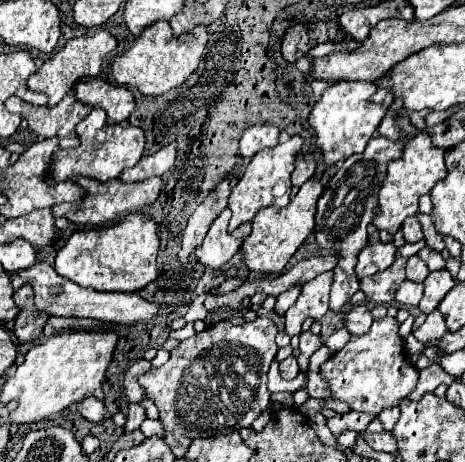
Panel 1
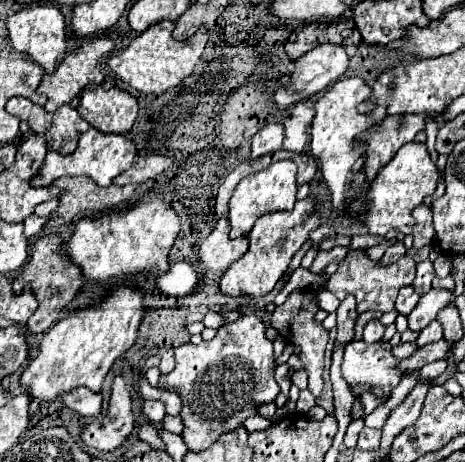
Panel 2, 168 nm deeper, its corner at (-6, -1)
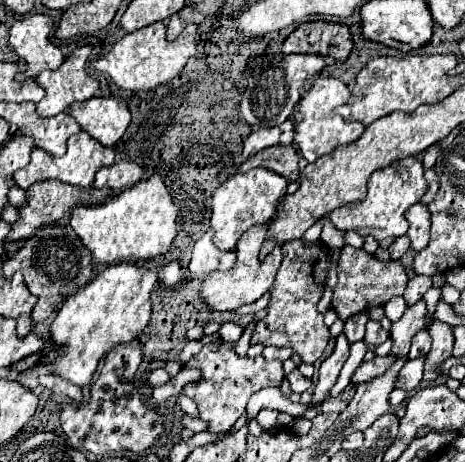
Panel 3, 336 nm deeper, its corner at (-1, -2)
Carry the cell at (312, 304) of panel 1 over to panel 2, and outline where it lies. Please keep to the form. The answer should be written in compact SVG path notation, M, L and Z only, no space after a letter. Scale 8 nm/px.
M350 249L348 255L340 261L340 267L338 271L328 279L326 283L326 289L332 291L340 301L346 297L346 295L354 295L356 297L356 303L358 303L358 313L364 313L368 309L374 309L374 311L392 311L394 309L394 301L396 301L396 295L400 291L400 287L406 287L406 285L412 285L416 277L416 263L412 257L404 255L400 261L396 263L390 263L390 265L382 265L380 261L372 261L364 249Z

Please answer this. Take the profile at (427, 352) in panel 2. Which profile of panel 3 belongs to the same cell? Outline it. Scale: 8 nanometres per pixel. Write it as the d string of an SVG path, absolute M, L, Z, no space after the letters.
M391 354L389 356L383 356L383 358L377 356L377 358L369 360L369 362L361 362L361 366L353 374L353 384L369 382L369 380L373 380L377 376L383 376L393 366L393 362L397 362L397 358L391 356Z

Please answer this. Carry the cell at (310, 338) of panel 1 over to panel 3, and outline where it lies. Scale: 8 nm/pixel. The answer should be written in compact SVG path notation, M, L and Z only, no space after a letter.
M291 240L283 246L283 262L279 266L269 312L263 320L259 320L251 342L265 346L283 346L295 350L305 364L313 364L325 350L331 334L323 324L323 316L317 312L317 302L323 296L325 278L329 268L329 248L321 242L303 244L301 240Z

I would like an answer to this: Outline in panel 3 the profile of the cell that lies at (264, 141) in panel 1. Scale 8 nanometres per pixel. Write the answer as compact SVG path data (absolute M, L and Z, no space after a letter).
M275 126L275 128L259 128L259 130L253 130L253 132L249 134L249 138L245 140L243 156L245 156L245 158L251 158L251 156L255 156L259 150L279 144L279 136L281 136L281 130L279 130L277 126Z

